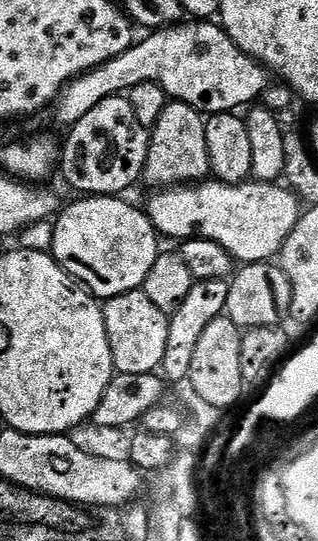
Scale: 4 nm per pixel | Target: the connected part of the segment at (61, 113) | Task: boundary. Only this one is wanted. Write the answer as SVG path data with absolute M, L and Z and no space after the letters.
M183 21L176 27L150 31L147 39L135 42L120 57L77 75L66 84L52 104L54 119L63 129L73 127L80 117L92 113L100 101L113 95L125 96L136 85L155 83L176 103L192 105L213 117L221 111L249 108L253 99L266 91L271 76L252 56L244 54L214 21Z

